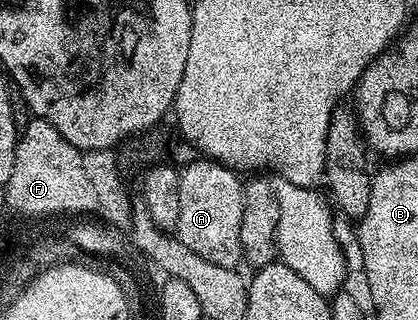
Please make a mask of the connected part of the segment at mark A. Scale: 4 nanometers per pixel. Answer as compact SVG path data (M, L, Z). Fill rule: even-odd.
M197 159L180 170L179 223L175 235L195 255L203 255L215 267L237 269L243 256L240 245L240 224L243 220L242 178L218 161Z

